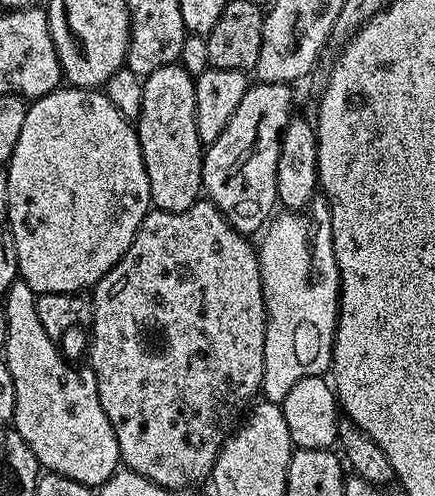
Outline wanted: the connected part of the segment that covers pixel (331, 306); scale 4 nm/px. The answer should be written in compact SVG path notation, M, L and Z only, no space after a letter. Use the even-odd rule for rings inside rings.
M315 200L310 203L308 212L280 214L265 227L262 243L256 246L266 301L264 376L260 394L265 401L279 404L299 380L325 375L331 369L340 293L329 206L325 201Z

